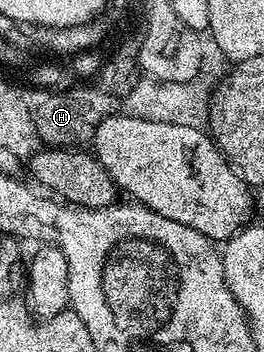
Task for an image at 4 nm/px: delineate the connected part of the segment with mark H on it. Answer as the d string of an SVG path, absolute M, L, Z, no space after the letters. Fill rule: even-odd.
M82 83L68 90L35 88L30 94L25 94L24 100L30 107L36 135L42 140L43 146L51 149L82 149L89 146L100 123L119 112L119 98L102 89L93 89L90 85L93 84Z

